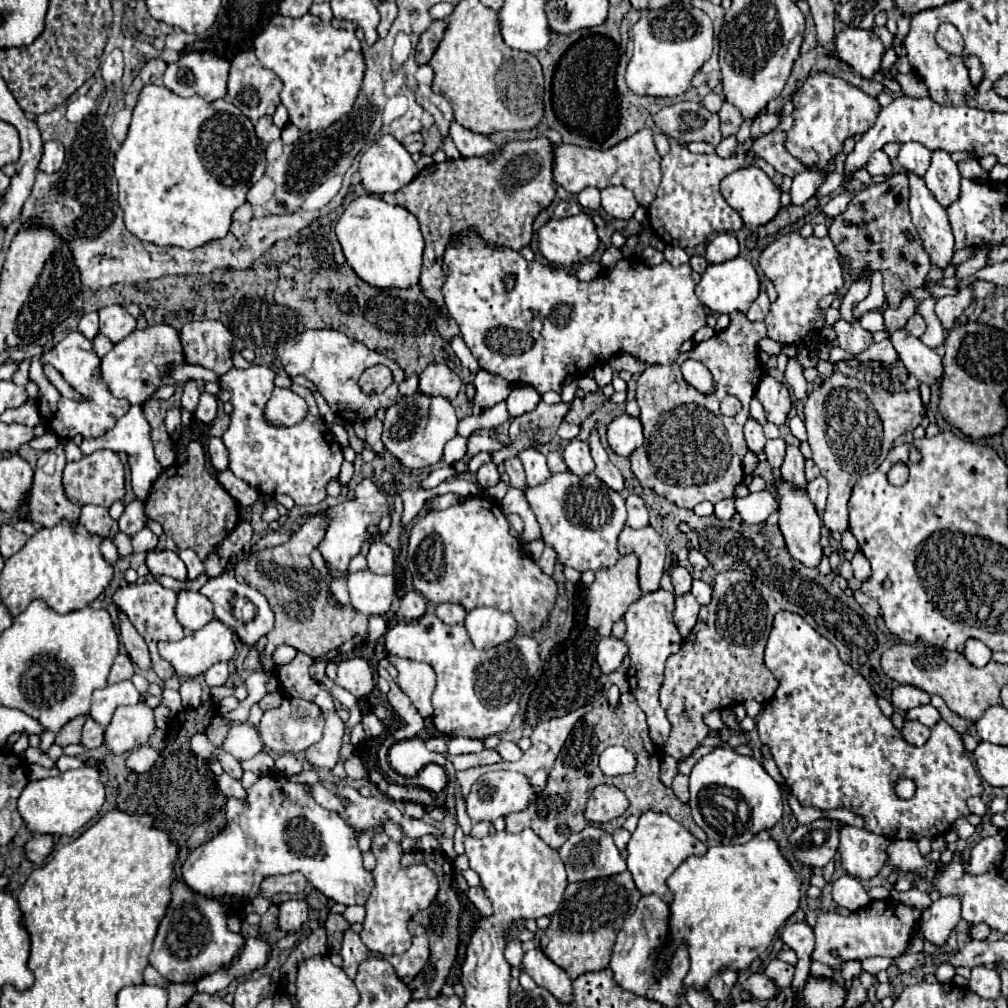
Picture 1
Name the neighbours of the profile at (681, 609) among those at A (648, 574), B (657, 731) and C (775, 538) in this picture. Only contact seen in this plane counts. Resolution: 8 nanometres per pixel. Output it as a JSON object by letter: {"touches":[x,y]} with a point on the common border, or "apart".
{"A":"apart","B":{"touches":[674,621]},"C":"apart"}

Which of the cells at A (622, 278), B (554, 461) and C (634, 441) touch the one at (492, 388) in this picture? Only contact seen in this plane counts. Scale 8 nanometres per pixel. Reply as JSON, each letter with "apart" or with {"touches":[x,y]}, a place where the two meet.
{"A":{"touches":[499,375]},"B":"apart","C":"apart"}

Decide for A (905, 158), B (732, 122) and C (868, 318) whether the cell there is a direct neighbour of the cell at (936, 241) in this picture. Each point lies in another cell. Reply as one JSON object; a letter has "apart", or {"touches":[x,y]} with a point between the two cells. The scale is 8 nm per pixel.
{"A":{"touches":[914,173]},"B":"apart","C":"apart"}

